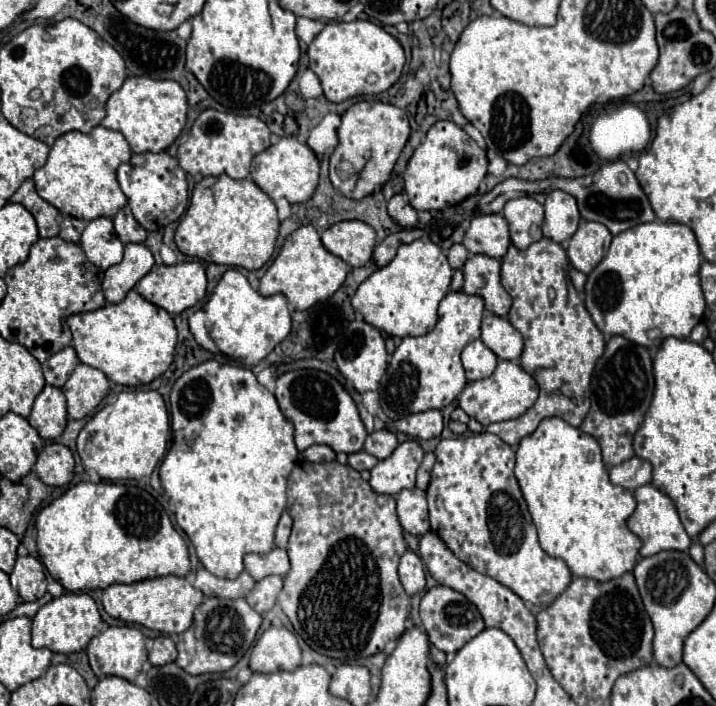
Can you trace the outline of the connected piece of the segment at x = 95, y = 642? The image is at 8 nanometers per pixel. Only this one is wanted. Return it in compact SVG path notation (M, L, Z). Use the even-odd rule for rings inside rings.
M110 626L94 636L86 648L94 674L120 676L134 682L148 658L144 634L132 626Z

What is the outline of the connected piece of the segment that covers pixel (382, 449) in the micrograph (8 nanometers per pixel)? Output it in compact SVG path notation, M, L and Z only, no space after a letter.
M376 430L372 434L368 434L366 442L364 442L364 450L372 456L376 456L378 460L384 460L392 454L392 450L396 450L398 440L392 432L388 430Z

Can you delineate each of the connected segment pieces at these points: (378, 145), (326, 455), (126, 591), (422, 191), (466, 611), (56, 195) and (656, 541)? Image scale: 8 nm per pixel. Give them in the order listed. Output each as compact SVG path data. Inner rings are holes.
M356 102L350 110L342 114L342 124L338 128L338 146L330 156L330 182L332 186L348 198L360 200L374 192L376 186L382 186L390 180L392 168L408 142L410 122L404 110L384 104L384 102ZM360 160L366 164L360 170Z
M310 446L302 452L302 458L308 462L330 462L336 460L336 454L328 446Z
M162 576L134 584L112 584L102 594L102 606L112 618L128 624L142 624L162 634L182 634L192 624L192 614L202 600L204 594L196 590L188 578L180 576Z
M436 122L422 144L414 150L406 170L404 170L404 192L410 206L416 212L444 210L448 206L464 202L468 196L478 192L480 182L486 176L488 158L486 152L454 122Z
M440 584L430 588L422 596L420 618L422 618L422 626L428 634L428 640L442 652L458 652L468 640L472 640L486 628L478 608L464 594L460 594L448 586L440 586Z
M96 126L88 134L66 132L54 142L48 162L34 172L32 180L40 198L66 216L74 216L84 222L100 216L114 218L114 214L126 204L126 196L116 180L116 168L122 162L128 162L130 156L132 150L126 138L116 130Z
M646 484L634 490L634 498L636 498L636 512L630 516L628 520L628 528L642 538L644 546L640 548L640 556L648 556L648 554L658 554L660 550L688 550L692 544L692 538L686 534L680 516L676 512L674 502L660 492L656 486Z

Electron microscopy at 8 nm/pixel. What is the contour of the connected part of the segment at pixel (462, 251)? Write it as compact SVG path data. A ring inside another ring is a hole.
M454 244L454 246L450 248L450 252L448 252L448 262L450 262L450 266L452 266L454 270L462 268L464 262L466 262L466 258L468 258L468 250L466 250L462 244Z

